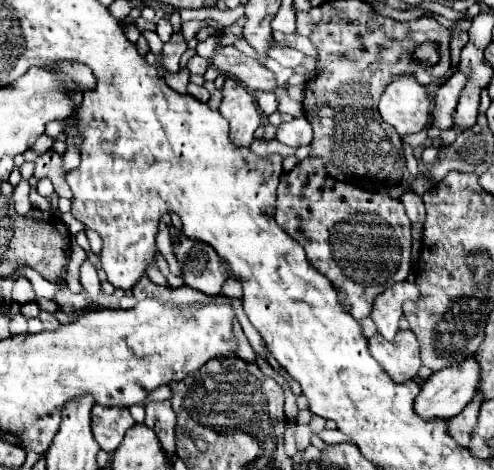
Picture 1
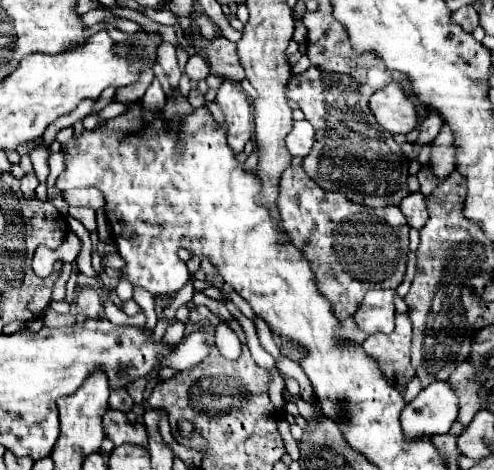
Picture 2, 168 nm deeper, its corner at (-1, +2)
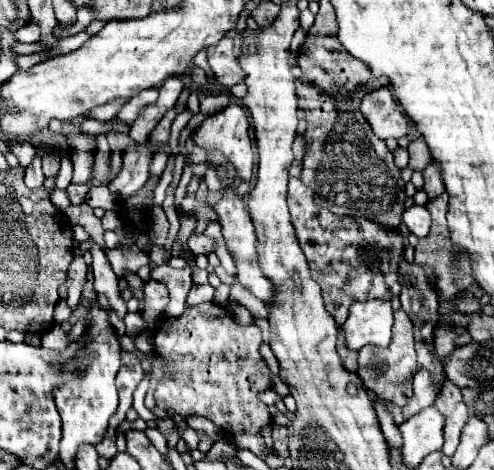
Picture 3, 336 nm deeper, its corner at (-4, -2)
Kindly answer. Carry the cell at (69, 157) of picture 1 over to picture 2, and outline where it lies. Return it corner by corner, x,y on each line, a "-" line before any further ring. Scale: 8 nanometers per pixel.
53,152
53,154
49,156
49,168
51,168
51,172
49,172
49,178
47,178
47,186
53,186
55,180
57,180
57,176
59,176
61,170
65,168
63,154
61,154
61,152

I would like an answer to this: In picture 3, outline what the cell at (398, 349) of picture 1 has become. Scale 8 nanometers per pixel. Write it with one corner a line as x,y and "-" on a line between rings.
404,310
394,312
394,336
390,346
386,348
374,348
366,346
360,350
358,358
358,376
364,380
364,386
372,390
378,398
384,398
386,402
392,402
396,406
406,406
412,398
412,374
416,362
416,350
414,350
414,334
412,334
412,320

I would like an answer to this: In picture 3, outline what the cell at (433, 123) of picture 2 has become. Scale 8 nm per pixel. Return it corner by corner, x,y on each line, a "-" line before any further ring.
424,138
412,140
410,146
408,146
408,152
410,152
410,166
412,166
412,170
424,170
426,164
430,162
430,158
432,158

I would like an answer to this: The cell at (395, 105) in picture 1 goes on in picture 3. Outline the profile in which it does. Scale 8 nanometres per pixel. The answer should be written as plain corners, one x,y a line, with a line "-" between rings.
378,88
364,96
360,112
372,126
372,132
386,140
386,138
402,138
408,134
408,118
402,112
400,104
396,102
390,88

